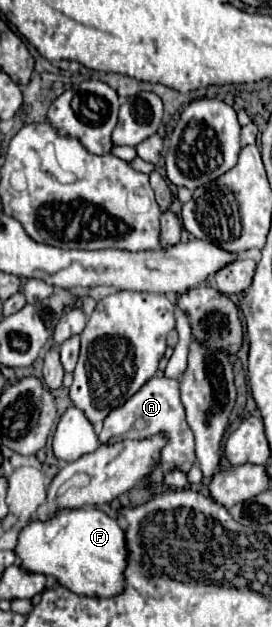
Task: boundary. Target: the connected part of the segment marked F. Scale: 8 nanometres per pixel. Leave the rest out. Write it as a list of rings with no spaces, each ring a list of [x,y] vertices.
[[[96,507],[62,509],[48,521],[32,521],[18,535],[16,555],[32,573],[52,575],[60,585],[84,597],[116,597],[124,593],[128,549],[124,529]]]

